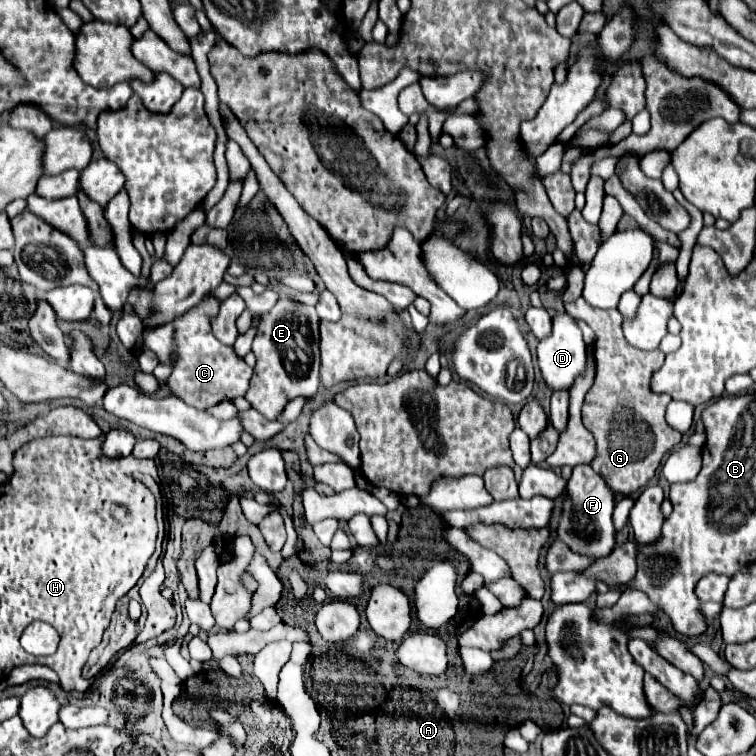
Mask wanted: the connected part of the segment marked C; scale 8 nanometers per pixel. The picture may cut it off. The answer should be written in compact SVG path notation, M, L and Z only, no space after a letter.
M209 299L209 301L201 303L197 309L187 311L187 315L181 315L173 323L143 331L145 347L151 349L161 363L165 363L169 359L173 349L179 353L173 373L167 379L167 387L171 387L171 391L179 399L183 399L185 403L189 403L197 409L205 409L205 407L217 405L221 401L231 401L235 397L243 397L249 387L249 379L253 375L253 369L235 355L233 347L219 343L211 335L209 315L215 315L217 309L219 309L219 301Z

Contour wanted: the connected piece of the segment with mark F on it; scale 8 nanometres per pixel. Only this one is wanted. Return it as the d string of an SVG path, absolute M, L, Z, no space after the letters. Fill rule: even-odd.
M589 465L573 467L573 475L567 481L567 495L561 505L561 519L557 525L557 539L567 543L571 551L577 555L585 555L591 559L601 559L611 555L615 549L615 525L613 525L613 507L615 493L607 487L605 479L595 473Z

